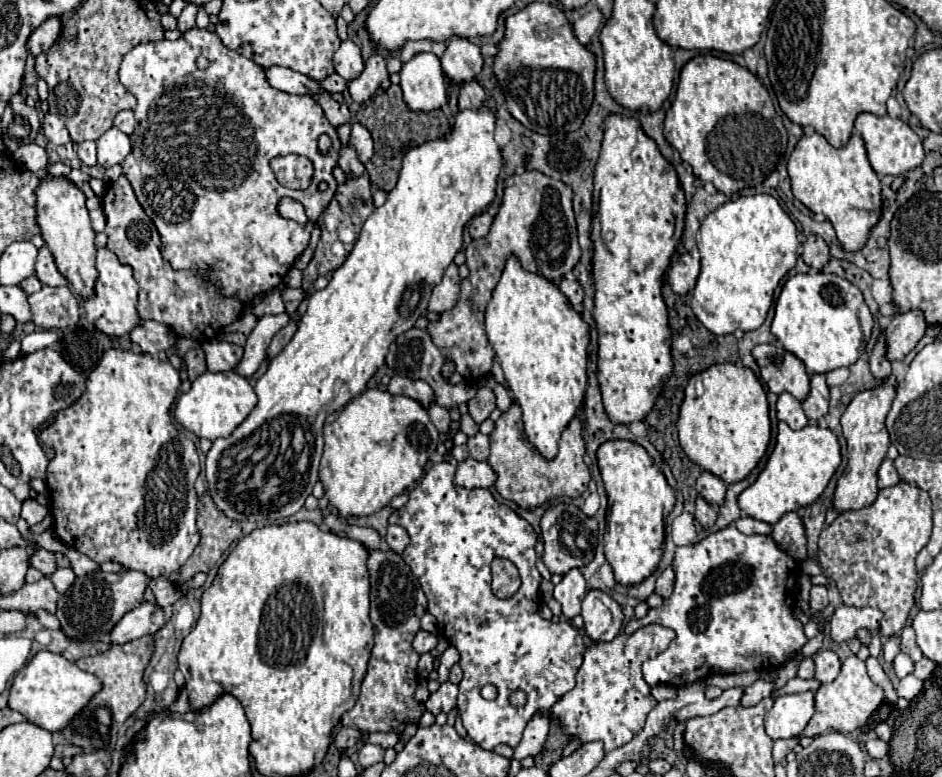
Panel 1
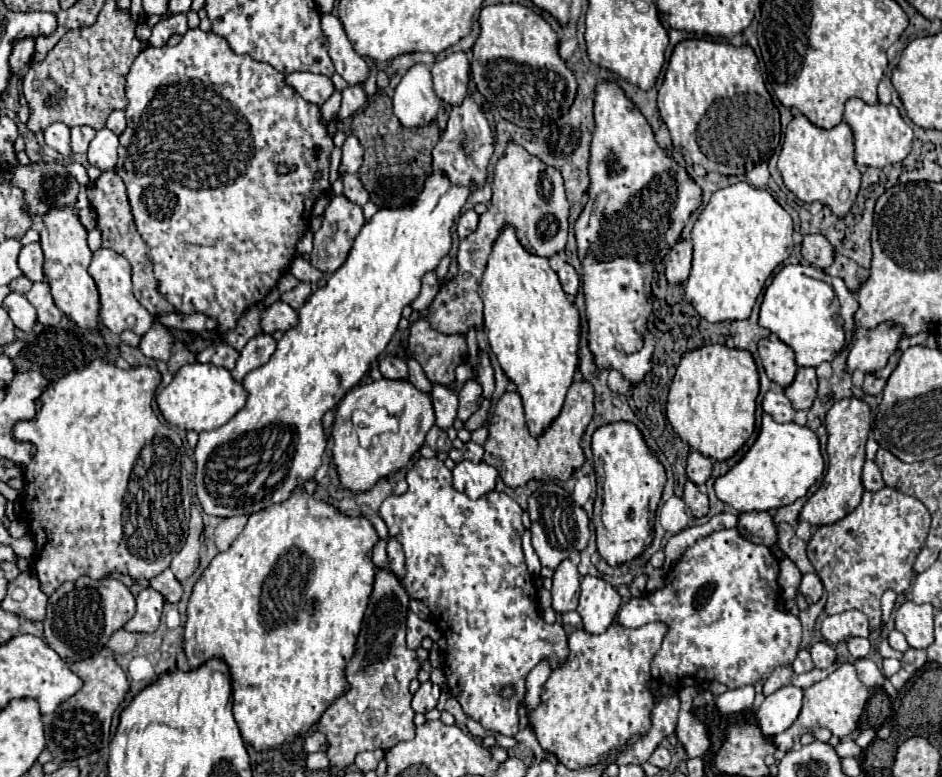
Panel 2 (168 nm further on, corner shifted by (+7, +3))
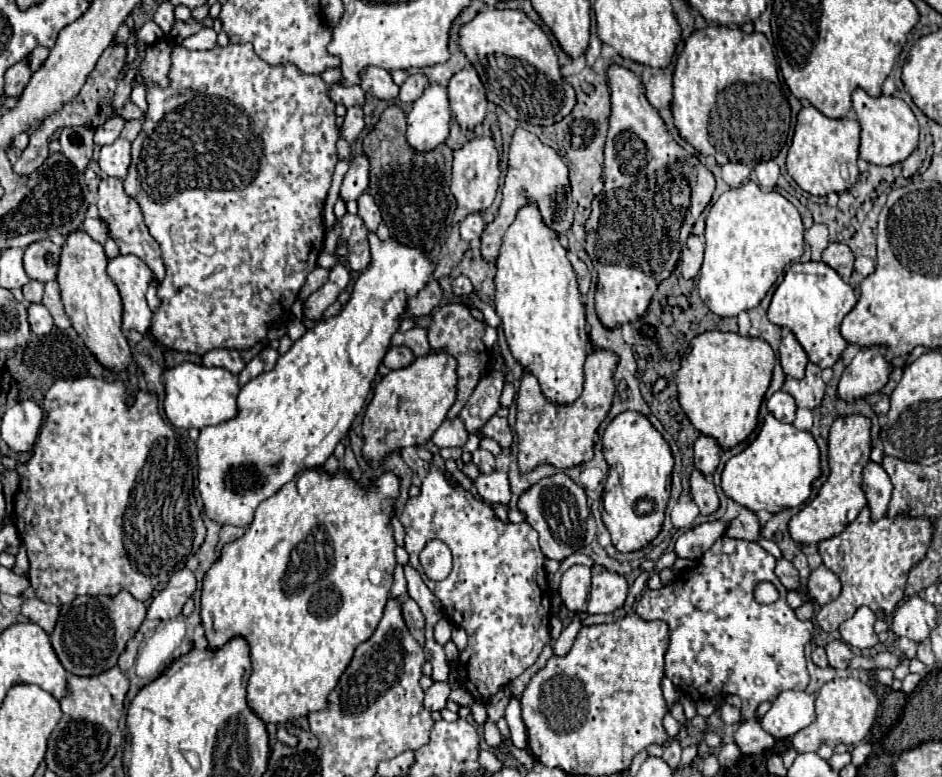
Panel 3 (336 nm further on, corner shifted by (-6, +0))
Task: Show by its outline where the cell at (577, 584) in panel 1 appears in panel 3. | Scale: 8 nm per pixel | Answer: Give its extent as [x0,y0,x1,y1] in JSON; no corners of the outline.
[561,565,591,611]

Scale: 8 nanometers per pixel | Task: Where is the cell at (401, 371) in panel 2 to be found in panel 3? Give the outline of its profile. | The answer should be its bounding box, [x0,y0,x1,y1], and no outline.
[383,347,415,369]

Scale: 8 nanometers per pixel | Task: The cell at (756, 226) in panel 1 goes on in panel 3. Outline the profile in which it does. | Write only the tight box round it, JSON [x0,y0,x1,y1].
[697,181,803,317]

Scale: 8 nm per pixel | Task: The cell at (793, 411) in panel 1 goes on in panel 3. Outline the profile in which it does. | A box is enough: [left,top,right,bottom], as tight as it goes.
[767,391,797,423]

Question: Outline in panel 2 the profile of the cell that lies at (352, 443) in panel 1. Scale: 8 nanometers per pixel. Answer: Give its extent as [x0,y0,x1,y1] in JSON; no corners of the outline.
[332,378,434,492]

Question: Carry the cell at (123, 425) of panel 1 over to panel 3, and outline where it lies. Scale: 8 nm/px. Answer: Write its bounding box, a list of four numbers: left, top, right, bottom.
[15,377,205,605]

